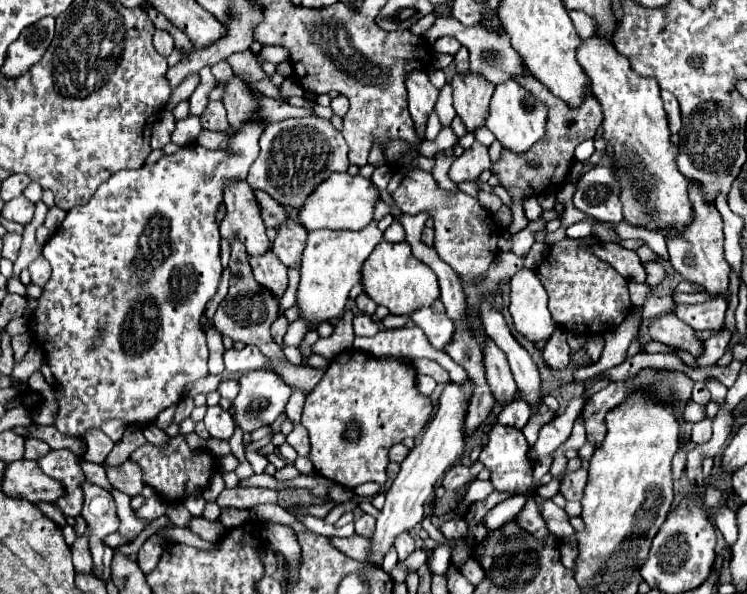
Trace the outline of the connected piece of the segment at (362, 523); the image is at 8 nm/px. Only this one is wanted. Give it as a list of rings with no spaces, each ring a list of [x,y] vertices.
[[[361,515],[361,517],[355,521],[355,533],[369,539],[369,537],[371,537],[371,531],[375,531],[375,517],[371,517],[371,515]]]

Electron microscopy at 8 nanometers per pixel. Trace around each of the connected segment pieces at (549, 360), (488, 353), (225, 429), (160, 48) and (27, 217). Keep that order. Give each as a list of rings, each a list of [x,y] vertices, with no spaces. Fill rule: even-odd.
[[[555,331],[543,349],[543,359],[551,369],[565,369],[571,361],[569,357],[569,345],[567,345],[567,335],[565,331]]]
[[[491,339],[485,341],[485,371],[495,401],[497,403],[513,401],[517,387],[511,369],[507,367],[507,357],[503,355],[503,351],[499,351],[499,347]]]
[[[219,405],[207,407],[203,423],[205,423],[209,435],[217,437],[217,439],[229,439],[233,435],[233,429],[235,429],[235,423],[233,423],[229,411],[221,409]]]
[[[159,29],[155,31],[153,45],[155,45],[157,53],[159,53],[159,55],[163,55],[163,57],[169,57],[169,55],[171,55],[171,51],[175,49],[175,45],[171,43],[171,35],[167,35],[167,31],[159,31]]]
[[[19,197],[19,199],[13,199],[9,203],[5,203],[5,209],[3,209],[3,217],[7,221],[15,221],[19,225],[29,225],[33,221],[33,213],[35,213],[35,205],[31,201],[27,201],[25,197]]]

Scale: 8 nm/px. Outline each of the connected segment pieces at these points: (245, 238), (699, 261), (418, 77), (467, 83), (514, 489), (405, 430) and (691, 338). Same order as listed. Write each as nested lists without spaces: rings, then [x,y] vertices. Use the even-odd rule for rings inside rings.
[[[231,183],[225,195],[225,217],[221,221],[221,237],[225,241],[241,241],[249,257],[263,255],[273,249],[273,243],[265,235],[265,223],[261,219],[259,203],[247,187],[247,183]]]
[[[689,185],[689,197],[691,197],[691,203],[695,209],[695,219],[675,239],[667,239],[671,265],[687,281],[701,285],[711,297],[721,297],[729,303],[731,267],[723,257],[723,221],[721,221],[721,215],[715,207],[707,207],[707,203],[703,203],[703,195],[699,195],[699,187]]]
[[[413,71],[407,77],[407,91],[409,91],[409,113],[415,123],[415,131],[419,139],[425,139],[425,127],[429,113],[435,107],[439,97],[439,89],[435,89],[425,71]]]
[[[455,75],[453,77],[453,107],[469,133],[475,133],[485,125],[489,115],[489,101],[493,95],[493,85],[483,83],[477,75]]]
[[[497,425],[489,433],[489,443],[481,451],[479,461],[491,471],[491,483],[497,491],[511,491],[511,493],[527,493],[529,485],[533,483],[533,461],[529,459],[529,445],[521,431],[513,427]]]
[[[357,349],[345,351],[339,357],[335,357],[329,369],[325,371],[321,383],[307,395],[301,417],[301,423],[309,429],[309,459],[313,463],[313,469],[325,479],[331,479],[347,489],[355,489],[357,485],[363,485],[367,481],[379,483],[383,487],[387,481],[389,449],[395,443],[401,443],[405,437],[417,437],[433,419],[433,401],[417,389],[415,377],[415,369],[407,361],[379,361]],[[349,421],[357,421],[363,427],[361,439],[347,441],[343,437],[343,431]]]
[[[675,313],[665,315],[661,319],[653,317],[647,331],[653,341],[661,341],[675,349],[687,351],[693,357],[703,355],[703,341],[697,337],[697,331],[691,329],[687,323],[683,323]]]

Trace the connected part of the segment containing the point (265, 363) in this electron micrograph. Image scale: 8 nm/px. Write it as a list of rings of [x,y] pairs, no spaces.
[[[247,345],[237,351],[231,348],[224,352],[225,369],[231,373],[247,373],[253,369],[273,369],[271,359],[263,357],[263,353],[255,345]]]

